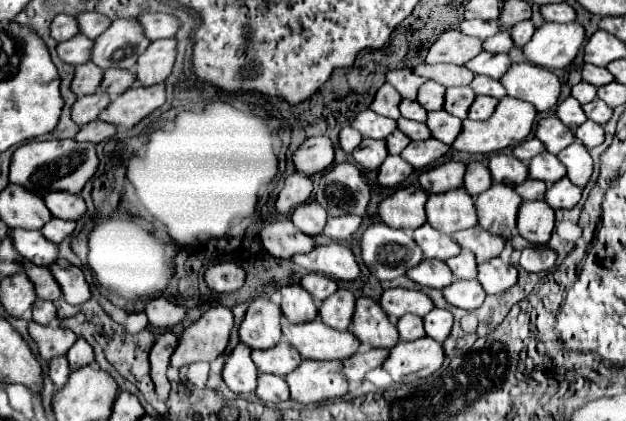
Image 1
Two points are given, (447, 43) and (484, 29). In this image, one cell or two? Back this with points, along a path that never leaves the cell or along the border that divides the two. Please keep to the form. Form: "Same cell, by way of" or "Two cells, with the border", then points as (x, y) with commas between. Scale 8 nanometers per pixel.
Two cells, with the border (458, 28), (458, 30), (462, 31), (462, 34), (470, 35), (474, 38), (482, 39), (483, 41)

